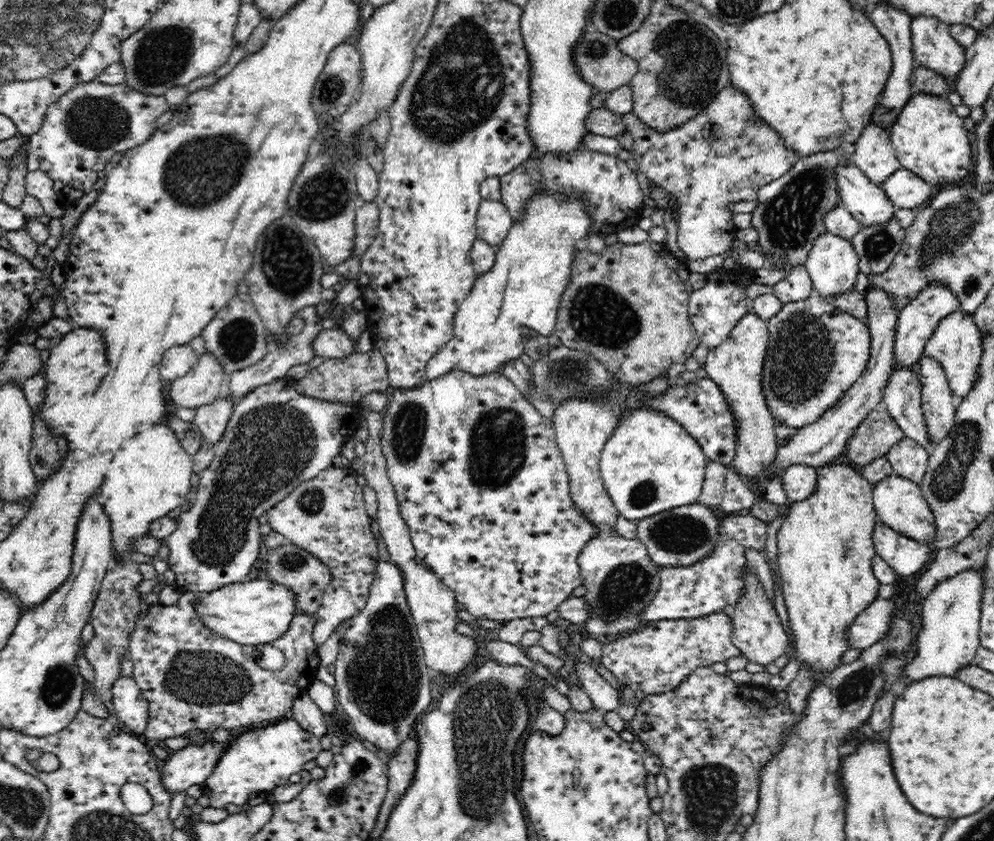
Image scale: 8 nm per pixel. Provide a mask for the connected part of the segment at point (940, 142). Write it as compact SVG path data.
M914 93L900 110L890 132L891 145L901 166L920 175L926 182L950 184L962 180L972 165L972 146L968 130L947 95Z

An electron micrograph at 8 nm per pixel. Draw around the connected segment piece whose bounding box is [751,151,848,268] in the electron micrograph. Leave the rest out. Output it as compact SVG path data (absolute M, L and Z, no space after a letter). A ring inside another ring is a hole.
M833 151L802 157L783 177L758 190L758 205L753 210L751 224L760 232L758 244L764 248L764 255L770 266L792 266L805 263L813 243L827 229L824 214L840 202L836 191L834 168L848 162L842 154ZM786 259L785 264L783 260Z

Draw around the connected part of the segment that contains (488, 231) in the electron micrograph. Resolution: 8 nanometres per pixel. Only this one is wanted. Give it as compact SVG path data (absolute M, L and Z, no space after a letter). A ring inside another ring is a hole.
M487 198L480 200L475 222L478 239L498 248L502 245L504 238L507 238L513 226L512 222L511 214L501 200L488 200Z

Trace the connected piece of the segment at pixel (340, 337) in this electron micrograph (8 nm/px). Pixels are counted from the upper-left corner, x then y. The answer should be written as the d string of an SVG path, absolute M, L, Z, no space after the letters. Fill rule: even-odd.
M343 328L321 330L310 344L312 354L323 357L325 360L350 356L354 353L354 341L344 332Z

